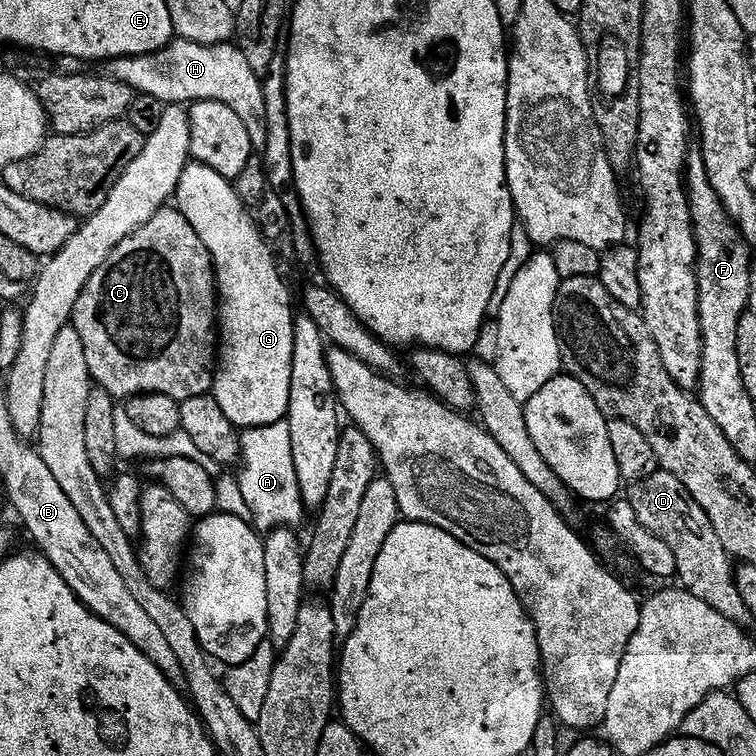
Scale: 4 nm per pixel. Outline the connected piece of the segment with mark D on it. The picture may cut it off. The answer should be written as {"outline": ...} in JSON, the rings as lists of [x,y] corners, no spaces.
{"outline":[[[666,471],[650,474],[650,478],[635,481],[631,485],[632,493],[627,493],[627,500],[634,506],[642,526],[650,530],[650,534],[658,534],[670,550],[674,550],[676,576],[685,592],[694,594],[694,598],[702,598],[706,606],[718,610],[727,620],[741,626],[753,623],[754,617],[746,610],[746,602],[742,602],[742,594],[738,594],[734,561],[728,551],[718,542],[718,534],[714,534],[714,526],[710,526],[710,518],[706,518],[706,510],[694,502],[690,490],[674,478],[674,474]]]}

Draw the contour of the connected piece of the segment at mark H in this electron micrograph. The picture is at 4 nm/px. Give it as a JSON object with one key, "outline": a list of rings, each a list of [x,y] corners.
{"outline":[[[173,39],[162,50],[145,56],[121,56],[106,64],[107,75],[130,86],[133,93],[158,98],[164,105],[191,105],[197,100],[222,102],[242,118],[253,149],[266,146],[266,105],[262,99],[261,77],[250,70],[246,54],[235,43],[206,46],[189,40]]]}

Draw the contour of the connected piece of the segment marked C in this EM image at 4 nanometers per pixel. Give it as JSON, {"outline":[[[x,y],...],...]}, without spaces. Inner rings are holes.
{"outline":[[[166,206],[146,226],[142,226],[86,282],[82,294],[72,311],[71,327],[78,330],[82,337],[82,346],[86,346],[86,366],[90,366],[90,374],[97,389],[104,389],[109,395],[117,398],[131,398],[133,396],[145,396],[146,394],[166,394],[166,398],[175,400],[189,400],[199,396],[207,396],[213,391],[216,382],[216,369],[218,367],[218,297],[216,295],[216,271],[212,268],[210,250],[202,246],[202,238],[194,234],[194,226],[186,222],[180,209],[175,206]]]}

